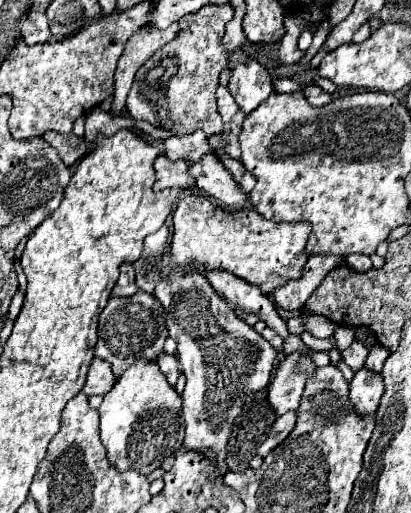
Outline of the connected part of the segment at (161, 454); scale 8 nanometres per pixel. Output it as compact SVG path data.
M144 360L132 364L114 384L114 388L104 396L98 412L100 412L100 440L108 450L108 460L118 470L136 470L140 474L150 474L156 470L164 458L174 454L184 440L184 420L180 416L182 396L168 384L162 376L156 360Z

